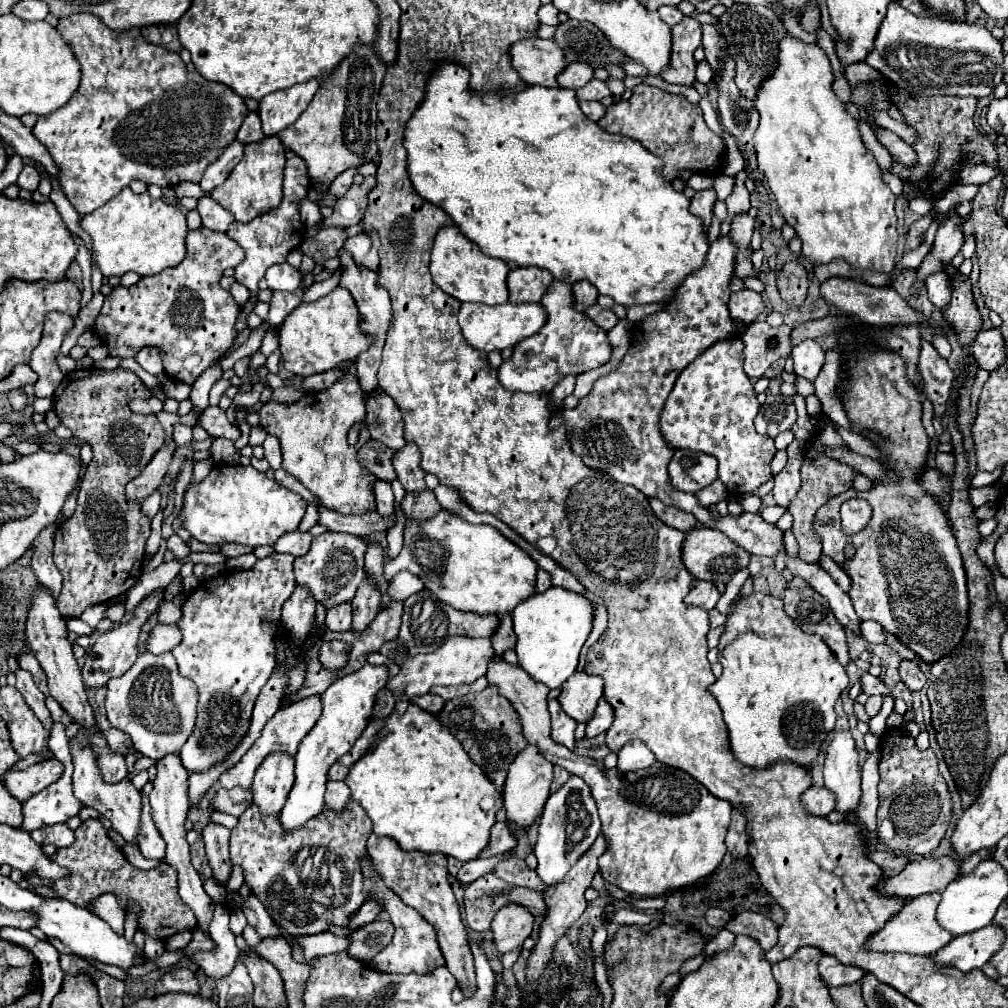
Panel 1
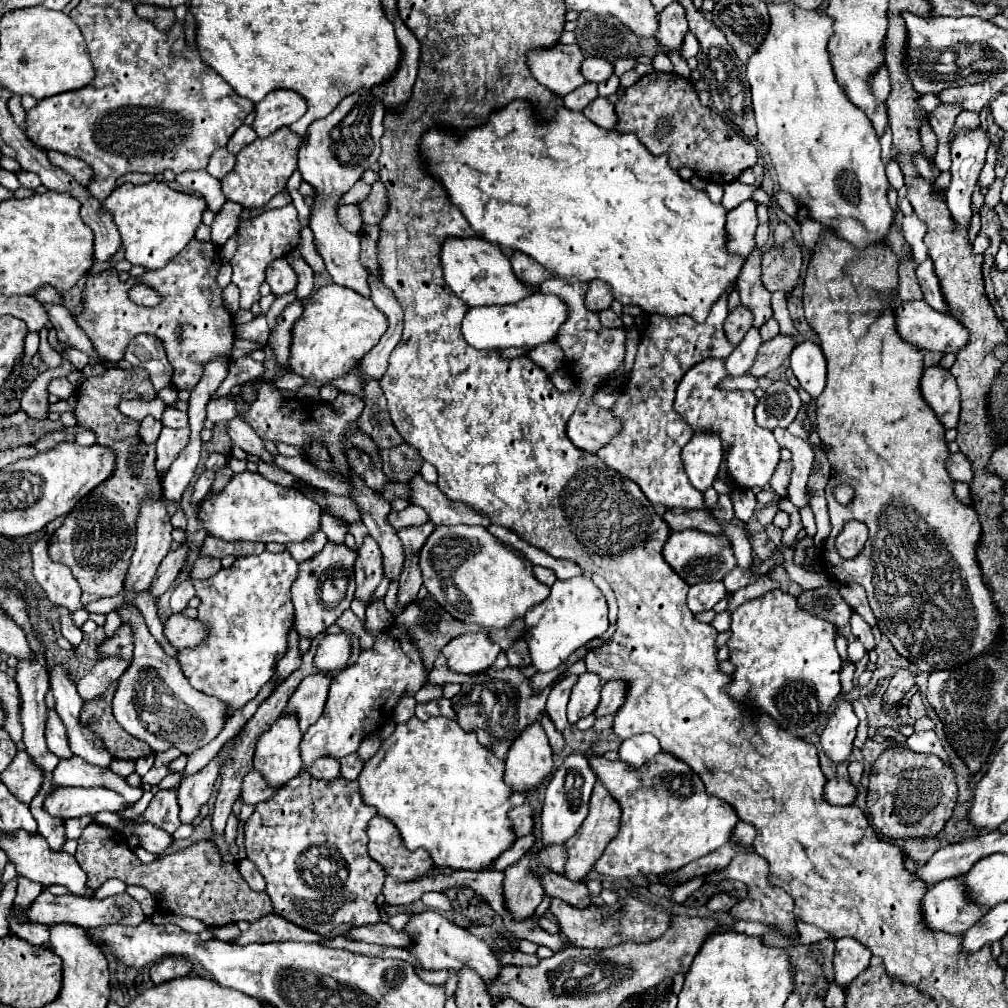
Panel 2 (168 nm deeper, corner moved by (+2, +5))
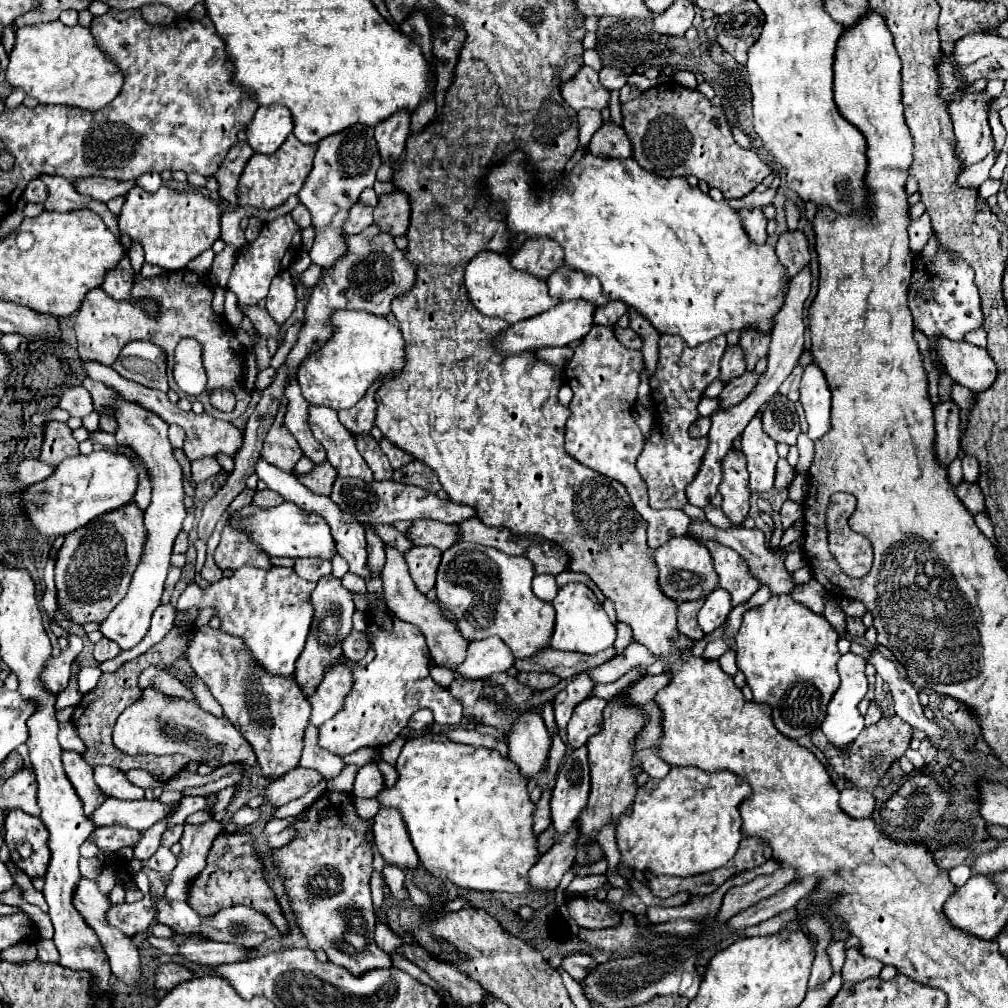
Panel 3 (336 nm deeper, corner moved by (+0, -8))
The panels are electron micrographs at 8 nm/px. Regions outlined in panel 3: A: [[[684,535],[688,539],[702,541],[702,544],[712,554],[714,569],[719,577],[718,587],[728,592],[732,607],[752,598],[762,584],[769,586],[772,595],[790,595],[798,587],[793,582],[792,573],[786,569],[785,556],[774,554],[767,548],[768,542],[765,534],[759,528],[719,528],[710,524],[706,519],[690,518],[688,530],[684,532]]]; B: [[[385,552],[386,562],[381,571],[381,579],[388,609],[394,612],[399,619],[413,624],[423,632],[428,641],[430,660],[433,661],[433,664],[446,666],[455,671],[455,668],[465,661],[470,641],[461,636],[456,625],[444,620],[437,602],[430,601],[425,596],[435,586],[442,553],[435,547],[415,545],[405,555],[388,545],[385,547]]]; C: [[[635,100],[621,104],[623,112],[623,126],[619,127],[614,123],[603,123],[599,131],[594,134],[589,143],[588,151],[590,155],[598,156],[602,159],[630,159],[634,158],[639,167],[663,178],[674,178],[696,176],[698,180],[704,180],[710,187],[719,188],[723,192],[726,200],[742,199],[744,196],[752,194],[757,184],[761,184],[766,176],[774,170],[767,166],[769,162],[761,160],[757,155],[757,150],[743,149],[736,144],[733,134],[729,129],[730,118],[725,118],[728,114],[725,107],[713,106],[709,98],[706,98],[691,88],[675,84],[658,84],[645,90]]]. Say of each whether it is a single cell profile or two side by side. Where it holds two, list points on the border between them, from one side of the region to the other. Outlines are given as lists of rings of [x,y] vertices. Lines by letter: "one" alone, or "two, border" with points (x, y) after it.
A: two, border (702, 541), (712, 539), (715, 542), (731, 547), (744, 560), (761, 584)
B: two, border (404, 555), (407, 571), (412, 582), (425, 594)
C: two, border (622, 126), (632, 146), (634, 157)

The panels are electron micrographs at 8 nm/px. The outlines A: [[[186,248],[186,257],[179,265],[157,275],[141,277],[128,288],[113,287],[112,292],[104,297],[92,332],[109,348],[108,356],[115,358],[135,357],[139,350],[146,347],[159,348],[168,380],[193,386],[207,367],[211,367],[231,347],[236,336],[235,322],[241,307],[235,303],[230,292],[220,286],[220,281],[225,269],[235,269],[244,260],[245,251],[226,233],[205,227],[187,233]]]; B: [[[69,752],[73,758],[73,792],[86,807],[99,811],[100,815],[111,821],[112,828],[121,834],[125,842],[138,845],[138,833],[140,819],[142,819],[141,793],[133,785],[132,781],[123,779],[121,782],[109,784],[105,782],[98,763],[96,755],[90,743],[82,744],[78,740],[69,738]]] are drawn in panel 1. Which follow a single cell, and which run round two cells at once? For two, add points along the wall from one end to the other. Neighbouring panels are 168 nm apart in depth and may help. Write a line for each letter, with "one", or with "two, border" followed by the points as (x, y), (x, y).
A: one
B: one

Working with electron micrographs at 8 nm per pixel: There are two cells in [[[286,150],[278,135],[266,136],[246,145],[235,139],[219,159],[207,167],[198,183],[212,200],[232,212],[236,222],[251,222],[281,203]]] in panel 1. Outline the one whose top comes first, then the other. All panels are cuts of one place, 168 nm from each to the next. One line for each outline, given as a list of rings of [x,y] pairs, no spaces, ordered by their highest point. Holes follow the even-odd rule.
[[[278,135],[266,136],[258,142],[244,145],[241,161],[231,170],[223,184],[210,192],[210,197],[222,208],[232,212],[236,222],[251,222],[257,216],[277,208],[282,200],[286,150]]]
[[[234,140],[228,148],[223,151],[223,154],[210,167],[207,167],[206,172],[199,183],[203,191],[210,194],[217,186],[223,184],[224,180],[228,178],[231,170],[235,165],[241,161],[244,151],[244,144]]]

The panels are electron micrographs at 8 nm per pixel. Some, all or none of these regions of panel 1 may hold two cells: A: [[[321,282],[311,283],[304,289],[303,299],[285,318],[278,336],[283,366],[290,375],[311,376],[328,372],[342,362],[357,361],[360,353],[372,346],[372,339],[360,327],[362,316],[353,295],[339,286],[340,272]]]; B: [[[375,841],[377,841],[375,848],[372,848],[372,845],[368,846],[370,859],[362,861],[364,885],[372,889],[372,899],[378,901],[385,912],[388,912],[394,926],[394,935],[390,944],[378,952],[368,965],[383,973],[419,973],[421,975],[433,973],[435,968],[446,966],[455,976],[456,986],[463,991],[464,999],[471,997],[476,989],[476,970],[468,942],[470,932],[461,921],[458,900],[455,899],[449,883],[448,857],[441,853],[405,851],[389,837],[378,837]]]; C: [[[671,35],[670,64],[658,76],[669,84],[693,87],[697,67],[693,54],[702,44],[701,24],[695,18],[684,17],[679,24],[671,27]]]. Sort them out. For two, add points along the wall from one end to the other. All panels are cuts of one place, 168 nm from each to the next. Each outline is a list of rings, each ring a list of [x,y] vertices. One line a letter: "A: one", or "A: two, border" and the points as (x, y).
A: two, border (338, 286), (336, 285), (325, 295), (314, 301), (302, 303)
B: two, border (371, 858), (372, 866), (382, 881), (432, 926), (446, 965)
C: one

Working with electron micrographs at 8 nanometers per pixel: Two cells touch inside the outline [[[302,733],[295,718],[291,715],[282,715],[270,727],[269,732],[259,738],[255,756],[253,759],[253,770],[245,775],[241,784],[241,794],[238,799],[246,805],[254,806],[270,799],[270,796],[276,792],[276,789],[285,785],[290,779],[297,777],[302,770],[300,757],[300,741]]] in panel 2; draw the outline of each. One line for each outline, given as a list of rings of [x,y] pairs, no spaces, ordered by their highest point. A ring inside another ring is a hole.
[[[291,715],[277,718],[269,732],[259,738],[254,753],[253,770],[262,775],[266,786],[278,789],[303,772],[301,739],[301,730]]]
[[[251,770],[245,775],[241,784],[241,794],[238,799],[246,805],[254,806],[270,799],[270,796],[276,792],[276,789],[266,786],[265,779],[257,771]]]

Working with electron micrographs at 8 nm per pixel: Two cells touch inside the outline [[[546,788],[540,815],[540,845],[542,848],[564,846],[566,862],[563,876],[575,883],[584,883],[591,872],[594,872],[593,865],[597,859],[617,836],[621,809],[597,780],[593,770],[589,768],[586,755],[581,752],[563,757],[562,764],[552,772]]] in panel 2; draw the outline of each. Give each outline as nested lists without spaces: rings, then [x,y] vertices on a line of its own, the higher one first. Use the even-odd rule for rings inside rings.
[[[573,752],[563,757],[562,764],[552,772],[551,780],[544,791],[543,810],[541,811],[541,838],[542,848],[551,846],[564,846],[569,839],[576,838],[581,830],[581,824],[587,818],[590,797],[597,778],[589,768],[586,755]]]
[[[597,780],[590,797],[590,805],[587,818],[581,824],[581,830],[576,838],[569,839],[568,844],[564,844],[566,849],[566,862],[563,876],[575,883],[584,883],[585,879],[594,872],[593,865],[605,851],[609,842],[617,836],[620,827],[621,809],[615,799],[609,795],[601,782]]]

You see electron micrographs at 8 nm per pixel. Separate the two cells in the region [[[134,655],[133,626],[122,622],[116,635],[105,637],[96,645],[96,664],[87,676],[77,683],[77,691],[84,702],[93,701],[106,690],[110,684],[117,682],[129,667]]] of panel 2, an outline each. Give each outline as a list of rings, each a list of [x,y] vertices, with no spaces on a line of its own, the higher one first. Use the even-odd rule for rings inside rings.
[[[122,622],[117,628],[116,635],[105,637],[103,642],[96,645],[96,660],[115,657],[122,661],[131,662],[134,655],[133,626]]]
[[[106,657],[95,662],[93,669],[76,686],[84,702],[93,701],[106,693],[106,690],[110,689],[110,684],[117,682],[130,665],[129,661],[122,661],[115,657]]]

